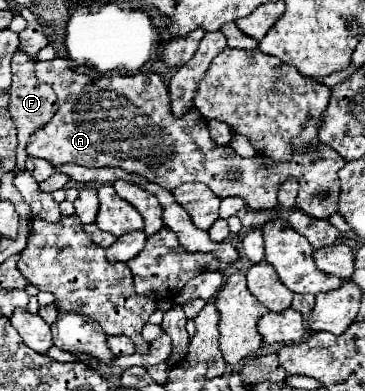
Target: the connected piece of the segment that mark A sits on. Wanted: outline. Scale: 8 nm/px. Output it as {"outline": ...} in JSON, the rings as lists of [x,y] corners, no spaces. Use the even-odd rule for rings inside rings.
{"outline":[[[53,59],[53,61],[37,61],[35,63],[35,77],[41,83],[53,85],[57,97],[59,97],[59,111],[57,115],[39,127],[27,141],[27,155],[29,157],[39,157],[49,161],[51,165],[61,165],[61,163],[75,163],[75,165],[85,165],[85,167],[121,167],[125,171],[131,171],[135,175],[143,175],[145,179],[151,179],[153,183],[159,183],[167,191],[173,191],[175,187],[183,183],[205,183],[215,191],[215,195],[223,197],[241,197],[251,209],[273,209],[277,207],[277,191],[283,183],[283,179],[297,177],[299,179],[299,197],[295,207],[303,211],[305,215],[313,219],[329,219],[333,213],[339,211],[337,199],[339,199],[339,177],[337,171],[347,163],[337,151],[331,147],[319,143],[315,149],[309,151],[295,151],[295,155],[289,161],[273,161],[261,153],[257,153],[251,159],[245,159],[237,155],[229,145],[217,145],[207,131],[205,119],[199,115],[199,111],[189,111],[187,115],[175,119],[171,115],[169,107],[169,91],[163,83],[163,79],[155,73],[127,73],[119,75],[115,73],[113,77],[99,77],[91,79],[89,75],[75,73],[73,67],[69,67],[67,59]],[[231,167],[241,167],[241,179],[231,181],[227,177],[227,171]],[[317,189],[329,189],[329,197],[319,199],[315,195]]]}

